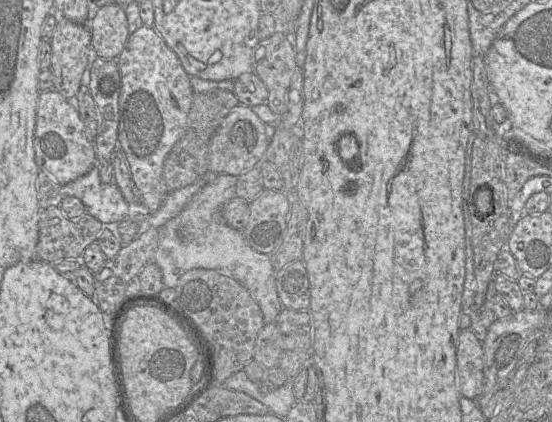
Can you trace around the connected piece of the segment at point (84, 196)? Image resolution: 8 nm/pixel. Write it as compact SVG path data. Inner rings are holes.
M98 165L86 175L61 185L61 194L78 198L86 212L102 224L120 223L131 215L131 207L117 186L101 182Z

